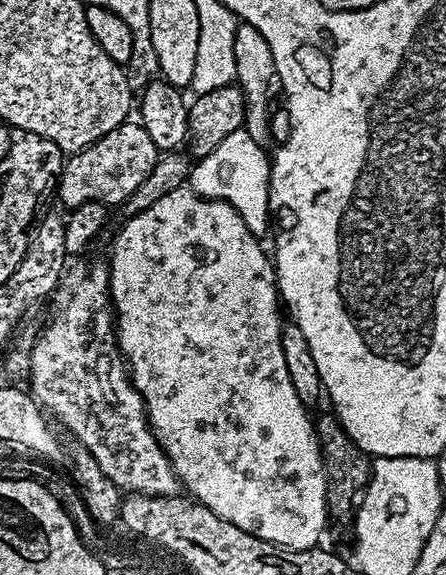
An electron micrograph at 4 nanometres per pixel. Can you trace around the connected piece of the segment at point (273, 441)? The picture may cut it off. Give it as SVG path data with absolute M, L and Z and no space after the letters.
M190 187L162 195L154 207L146 207L146 211L127 218L123 223L124 230L112 245L112 261L108 271L108 287L116 315L116 342L127 364L132 386L144 400L152 433L170 459L181 486L201 505L214 511L214 515L234 523L234 527L242 527L242 531L258 539L283 545L286 549L317 548L321 544L320 536L324 533L324 521L329 520L328 479L324 475L324 460L320 457L320 441L316 438L313 418L308 418L309 410L298 399L298 395L294 395L294 383L290 383L290 371L286 371L286 355L282 355L282 302L276 287L273 258L264 254L260 246L261 238L252 233L250 227L246 227L242 215L230 202L199 197Z

